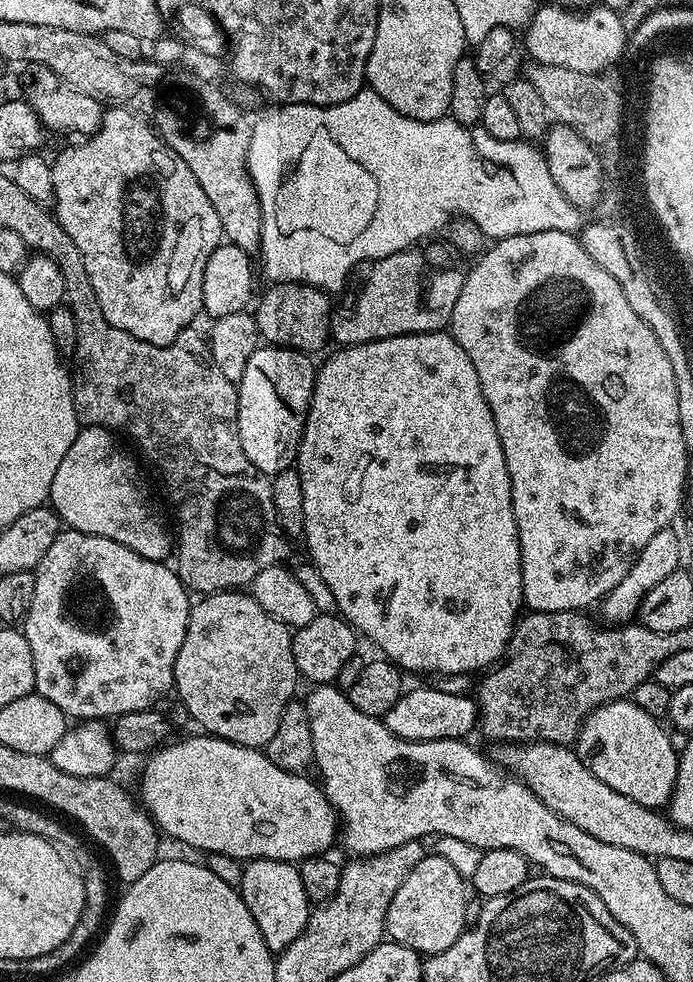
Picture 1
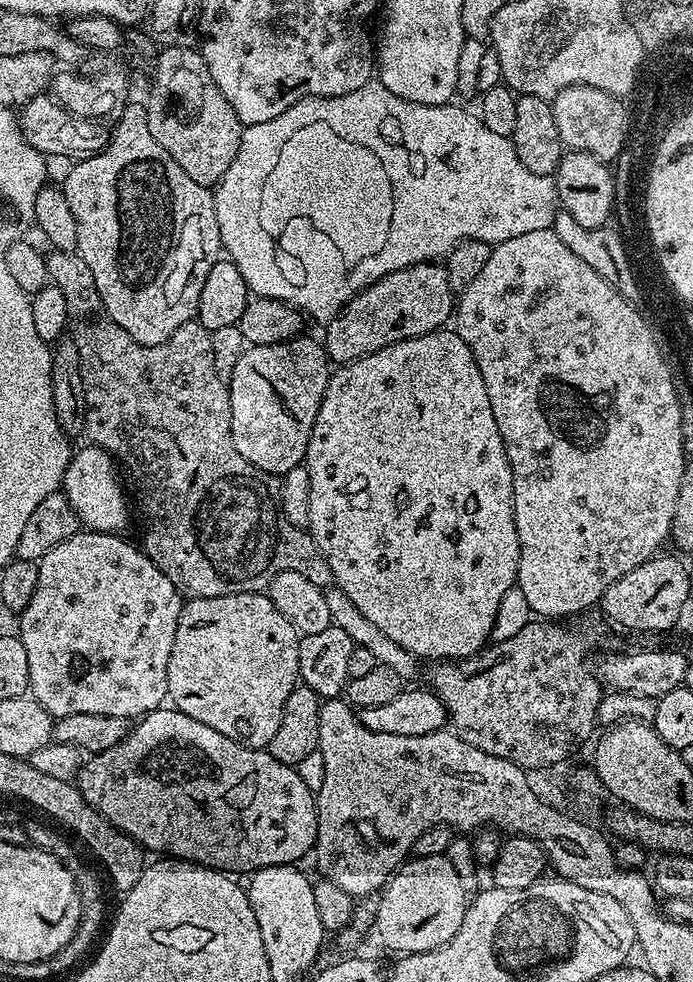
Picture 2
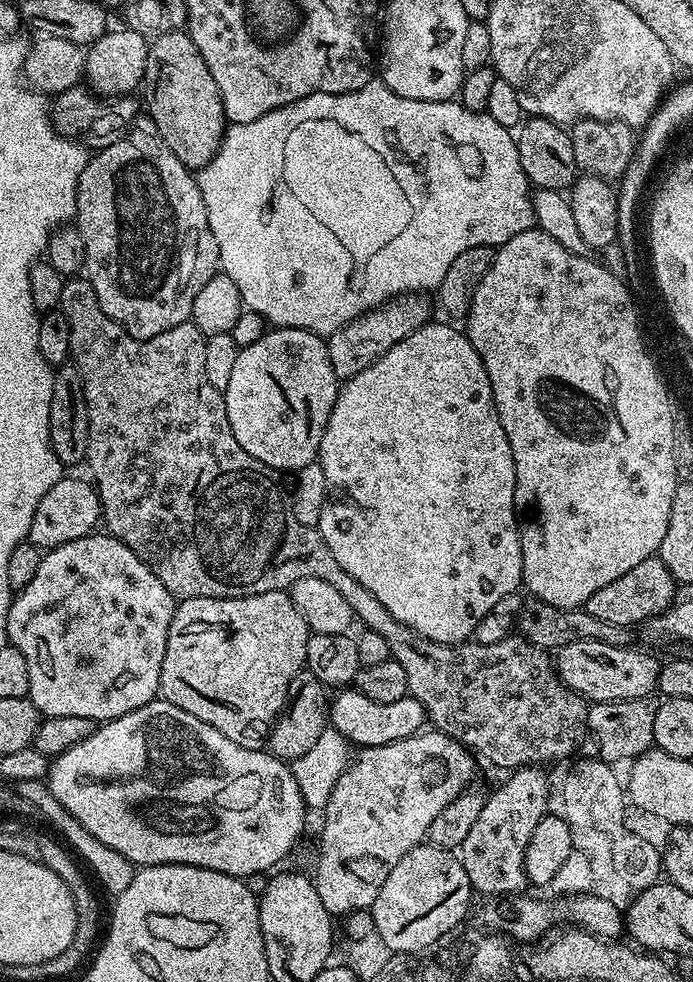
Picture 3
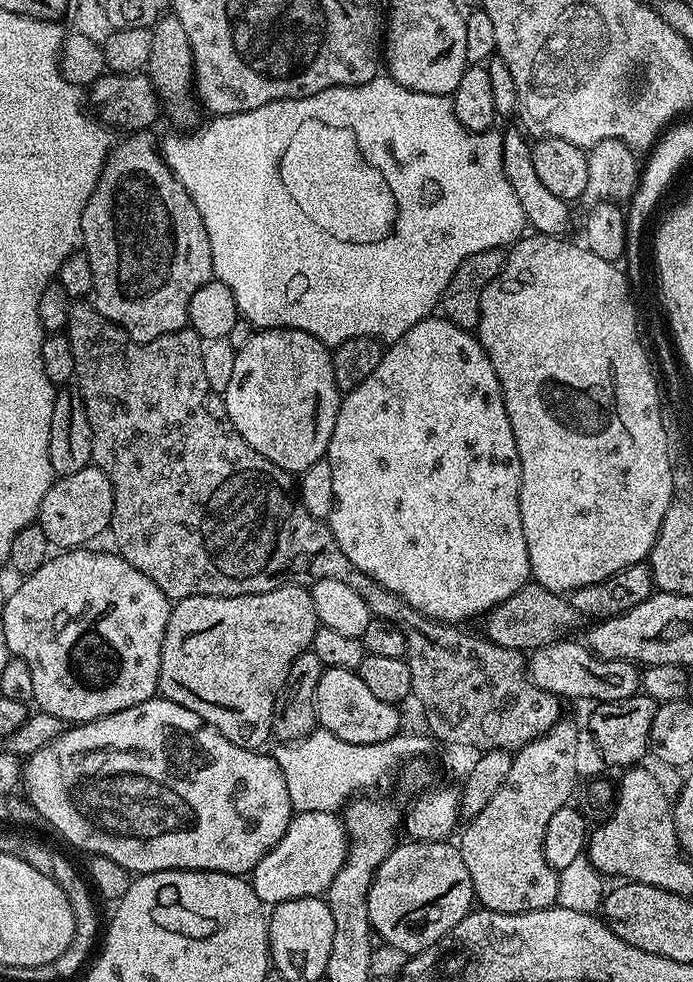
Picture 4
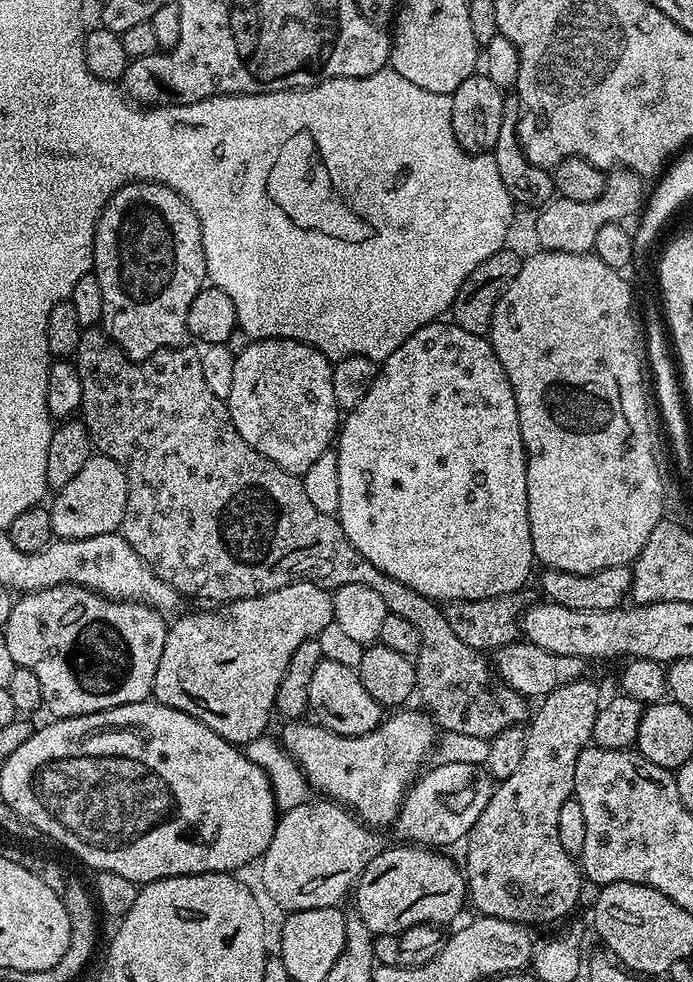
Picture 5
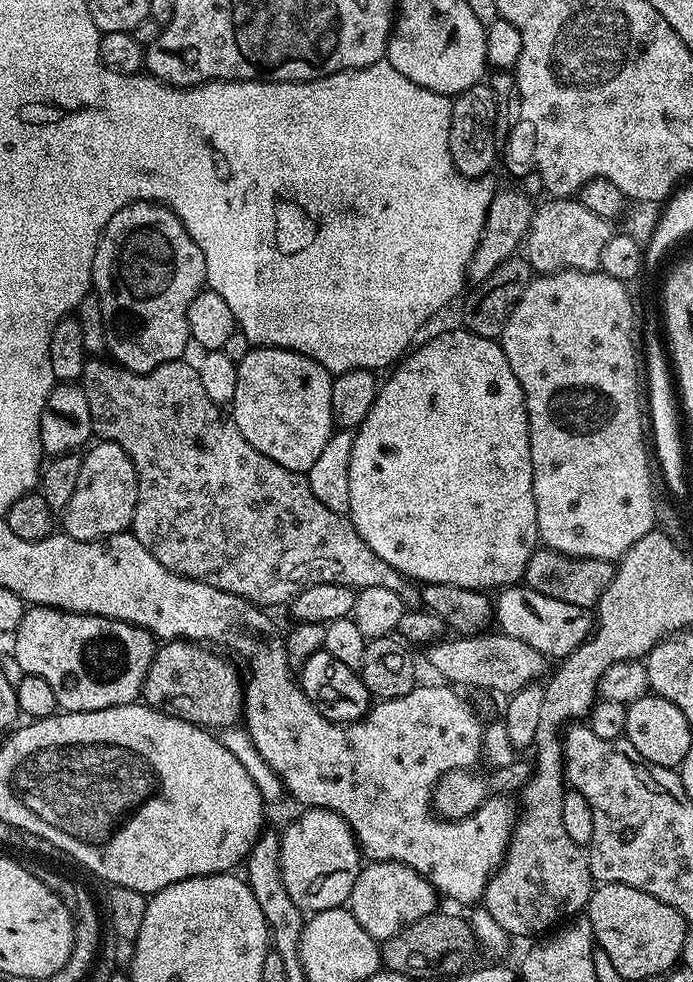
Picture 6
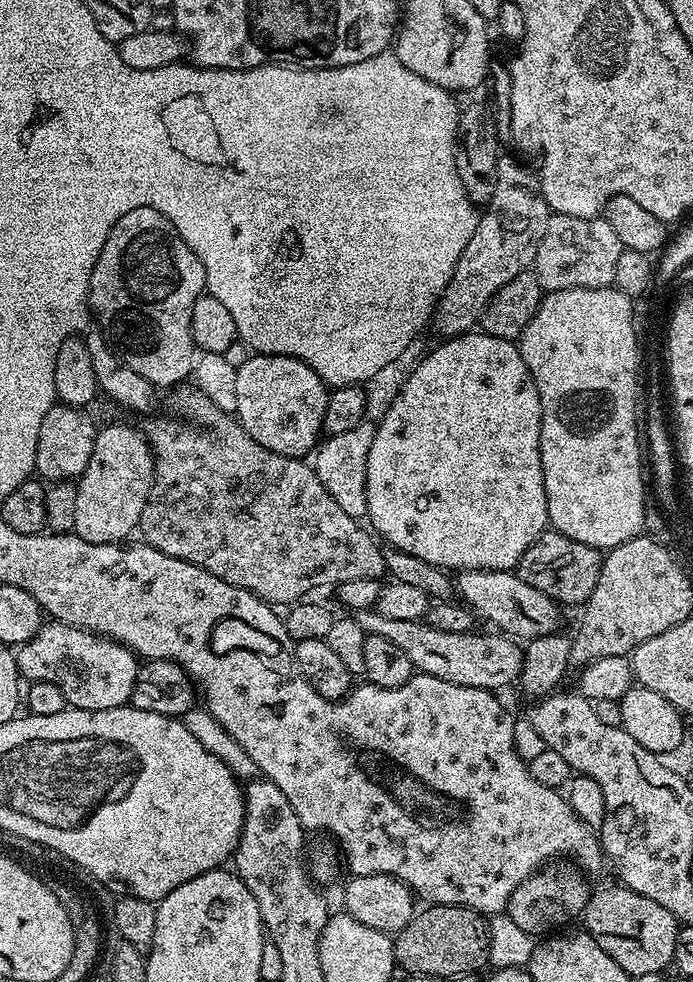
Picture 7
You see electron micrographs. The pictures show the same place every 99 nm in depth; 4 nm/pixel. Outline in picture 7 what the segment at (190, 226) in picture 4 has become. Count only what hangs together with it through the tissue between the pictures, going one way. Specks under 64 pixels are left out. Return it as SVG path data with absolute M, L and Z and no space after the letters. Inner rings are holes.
M139 208L130 210L130 214L122 214L110 230L106 246L102 246L102 254L98 254L98 262L92 271L88 302L95 323L96 320L100 323L97 324L99 331L104 333L116 355L130 366L130 370L138 370L142 378L164 390L191 377L198 349L192 342L190 318L194 302L198 302L205 292L204 267L198 254L186 246L183 238L173 230L169 220L158 214L158 210Z

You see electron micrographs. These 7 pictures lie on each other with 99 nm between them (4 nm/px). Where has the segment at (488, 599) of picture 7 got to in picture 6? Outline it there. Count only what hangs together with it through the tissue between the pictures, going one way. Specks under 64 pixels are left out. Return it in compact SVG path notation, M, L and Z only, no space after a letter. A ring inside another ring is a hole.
M523 583L513 584L499 589L494 600L494 624L503 635L518 638L526 646L534 646L546 658L563 658L568 656L582 642L591 636L594 627L594 616L589 609L582 606L570 606L570 602L558 602L558 598L546 598L538 590L529 588Z

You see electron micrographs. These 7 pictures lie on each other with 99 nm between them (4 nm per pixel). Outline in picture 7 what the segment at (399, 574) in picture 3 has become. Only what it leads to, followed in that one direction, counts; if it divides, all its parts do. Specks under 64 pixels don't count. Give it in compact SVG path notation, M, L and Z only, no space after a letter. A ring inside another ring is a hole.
M473 330L465 332L458 336L445 339L444 344L440 344L412 373L408 376L408 381L400 388L400 393L392 400L392 405L384 412L384 417L378 420L376 424L376 433L374 434L374 442L370 444L370 458L366 458L366 502L368 503L367 523L370 525L371 531L385 545L398 548L406 552L414 558L422 558L422 562L430 562L430 566L435 568L443 568L445 570L502 570L507 572L515 569L519 565L522 554L526 554L529 548L537 538L544 533L549 527L548 522L548 503L546 502L546 486L544 485L544 475L542 474L542 454L540 453L540 435L542 434L542 402L538 398L538 386L534 382L534 378L530 374L530 370L526 366L526 362L522 362L522 354L519 347L511 340L503 340L497 336L490 335L489 332L483 330Z

